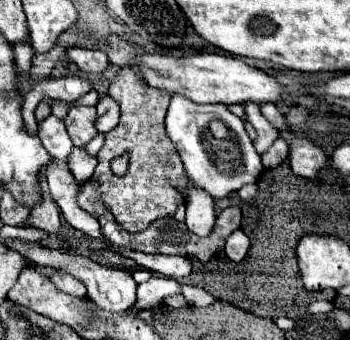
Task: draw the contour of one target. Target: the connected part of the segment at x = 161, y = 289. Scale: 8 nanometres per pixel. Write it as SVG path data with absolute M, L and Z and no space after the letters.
M152 276L148 282L138 284L138 298L136 298L136 308L156 308L158 304L162 304L162 298L170 296L170 294L178 294L180 292L180 284L172 278L164 278L164 276Z

